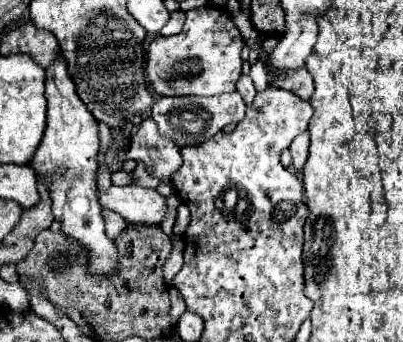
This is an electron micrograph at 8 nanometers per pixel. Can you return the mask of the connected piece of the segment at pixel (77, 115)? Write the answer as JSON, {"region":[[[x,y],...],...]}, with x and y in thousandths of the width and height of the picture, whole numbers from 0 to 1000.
{"region":[[[151,158],[132,175],[132,187],[112,205],[112,287],[117,287],[117,374],[112,398],[82,456],[82,491],[97,515],[117,515],[127,526],[127,585],[132,585],[132,632],[156,655],[156,678],[191,696],[221,737],[221,795],[226,801],[270,801],[285,789],[290,731],[280,702],[261,684],[261,655],[251,632],[251,596],[241,591],[241,444],[246,444],[246,398],[241,398],[241,351],[221,333],[216,310],[191,281],[191,257],[166,205],[166,181]]]}

